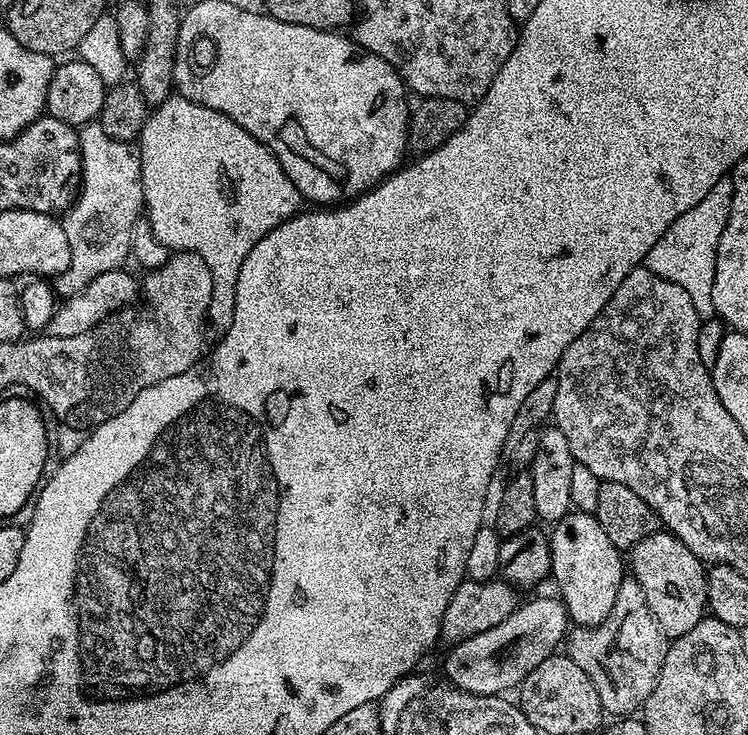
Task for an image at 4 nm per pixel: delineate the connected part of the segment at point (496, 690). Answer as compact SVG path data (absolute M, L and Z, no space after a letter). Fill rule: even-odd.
M540 596L526 603L523 601L517 605L514 614L510 614L510 617L503 619L498 625L476 634L473 638L464 639L448 650L449 653L444 660L444 672L449 679L447 681L453 687L475 696L503 695L507 693L506 690L519 687L530 670L534 670L538 663L557 651L556 646L559 642L561 645L565 639L569 626L568 612L559 597Z

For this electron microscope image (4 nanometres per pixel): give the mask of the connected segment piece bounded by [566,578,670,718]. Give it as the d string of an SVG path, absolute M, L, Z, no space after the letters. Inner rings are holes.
M625 578L618 586L614 606L603 624L592 628L576 626L567 633L566 654L578 662L586 678L594 682L594 690L598 690L605 713L612 715L613 712L613 717L624 718L639 713L650 698L669 643L670 637L664 633L662 626L658 626L654 614L650 614L650 606L646 606L642 586L634 579Z

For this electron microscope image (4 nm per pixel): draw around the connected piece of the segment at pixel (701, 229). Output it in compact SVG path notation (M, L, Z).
M726 175L712 187L706 198L702 198L702 202L698 202L698 206L690 206L686 214L682 214L660 235L658 242L650 246L646 261L646 267L658 274L658 278L674 282L674 286L682 286L682 290L690 294L690 302L694 302L694 310L698 310L700 319L704 322L716 316L712 301L716 251L722 238L722 230L726 230L726 222L730 218L731 205L732 177Z

